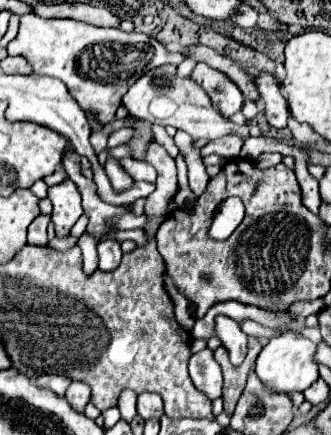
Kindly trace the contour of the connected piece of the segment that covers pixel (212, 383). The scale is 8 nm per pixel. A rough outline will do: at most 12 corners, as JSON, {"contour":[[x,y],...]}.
{"contour":[[212,351],[190,357],[192,385],[208,399],[222,393],[222,371]]}

